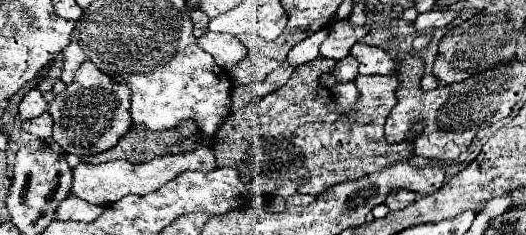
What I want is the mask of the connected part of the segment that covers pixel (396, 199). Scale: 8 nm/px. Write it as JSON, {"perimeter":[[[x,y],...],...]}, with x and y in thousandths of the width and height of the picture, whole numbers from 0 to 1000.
{"perimeter":[[[751,804],[736,830],[732,847],[732,872],[743,889],[743,898],[755,898],[755,889],[766,889],[774,872],[781,872],[789,855],[789,821],[785,813],[774,813],[774,804]]]}

